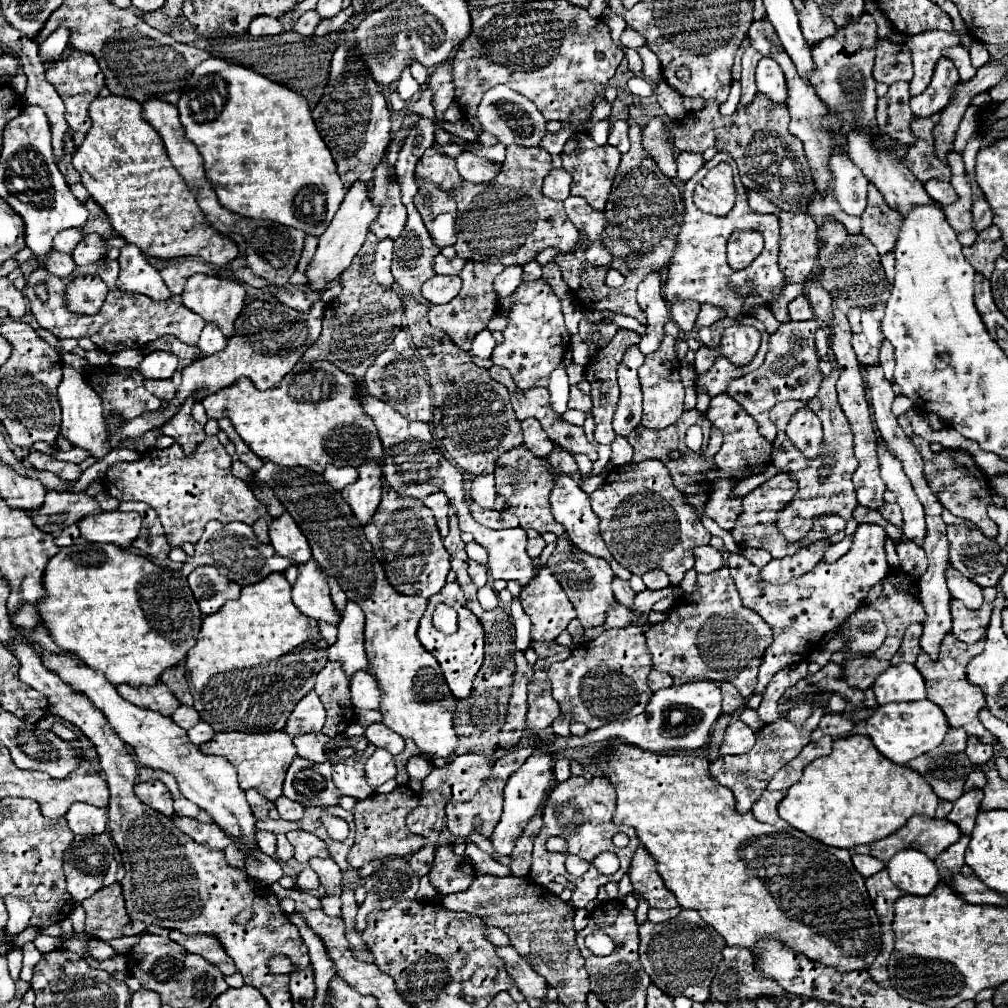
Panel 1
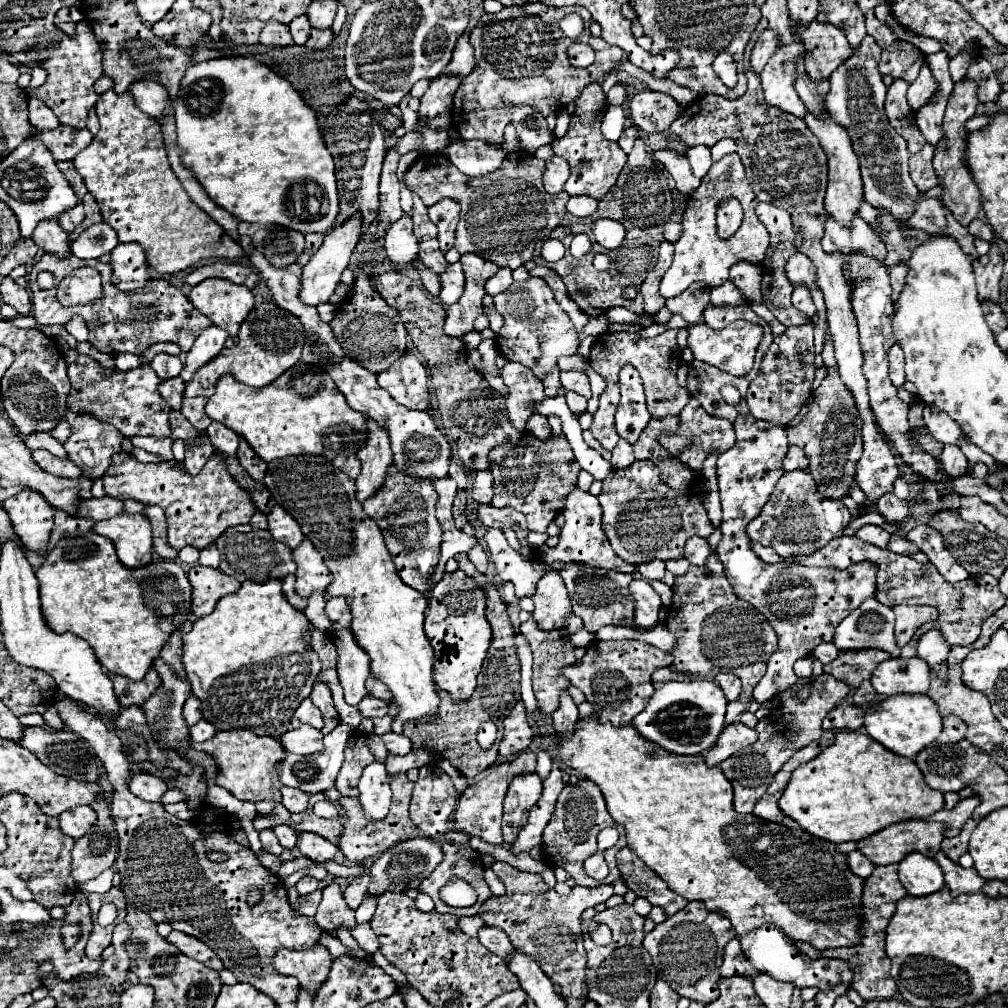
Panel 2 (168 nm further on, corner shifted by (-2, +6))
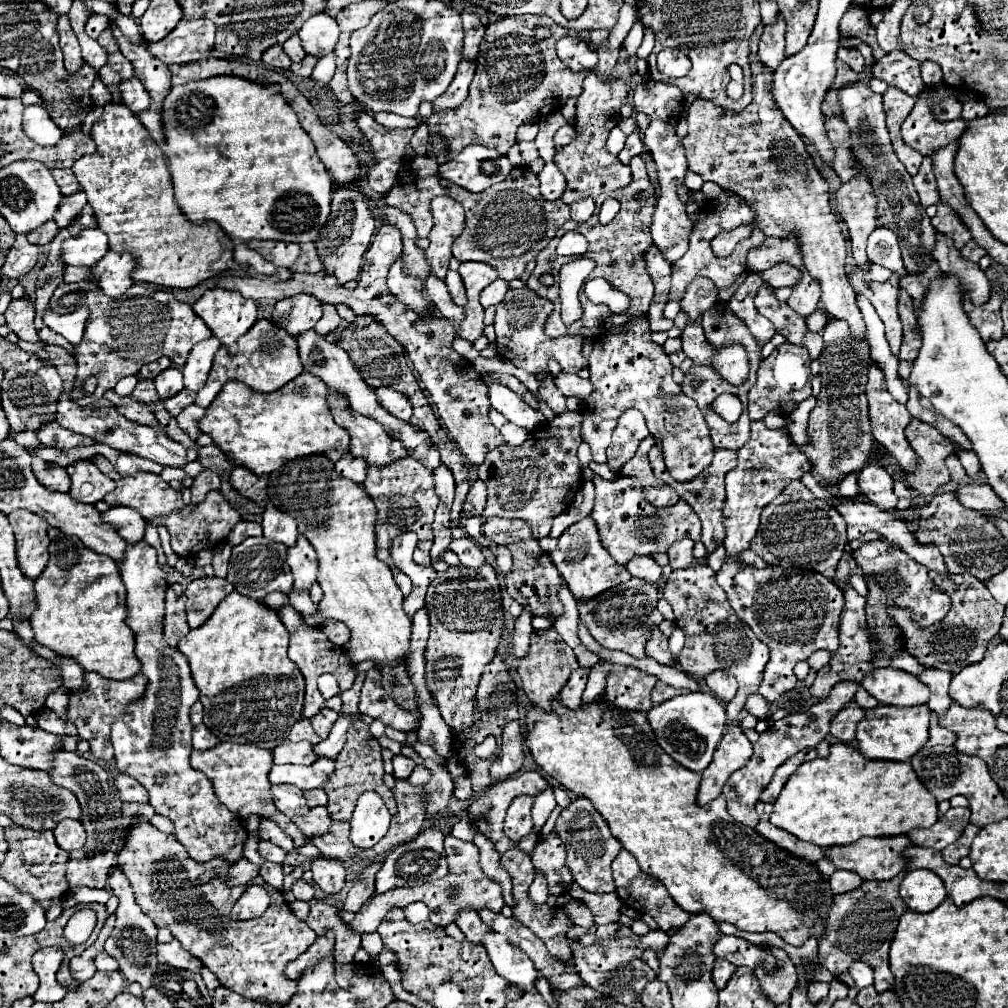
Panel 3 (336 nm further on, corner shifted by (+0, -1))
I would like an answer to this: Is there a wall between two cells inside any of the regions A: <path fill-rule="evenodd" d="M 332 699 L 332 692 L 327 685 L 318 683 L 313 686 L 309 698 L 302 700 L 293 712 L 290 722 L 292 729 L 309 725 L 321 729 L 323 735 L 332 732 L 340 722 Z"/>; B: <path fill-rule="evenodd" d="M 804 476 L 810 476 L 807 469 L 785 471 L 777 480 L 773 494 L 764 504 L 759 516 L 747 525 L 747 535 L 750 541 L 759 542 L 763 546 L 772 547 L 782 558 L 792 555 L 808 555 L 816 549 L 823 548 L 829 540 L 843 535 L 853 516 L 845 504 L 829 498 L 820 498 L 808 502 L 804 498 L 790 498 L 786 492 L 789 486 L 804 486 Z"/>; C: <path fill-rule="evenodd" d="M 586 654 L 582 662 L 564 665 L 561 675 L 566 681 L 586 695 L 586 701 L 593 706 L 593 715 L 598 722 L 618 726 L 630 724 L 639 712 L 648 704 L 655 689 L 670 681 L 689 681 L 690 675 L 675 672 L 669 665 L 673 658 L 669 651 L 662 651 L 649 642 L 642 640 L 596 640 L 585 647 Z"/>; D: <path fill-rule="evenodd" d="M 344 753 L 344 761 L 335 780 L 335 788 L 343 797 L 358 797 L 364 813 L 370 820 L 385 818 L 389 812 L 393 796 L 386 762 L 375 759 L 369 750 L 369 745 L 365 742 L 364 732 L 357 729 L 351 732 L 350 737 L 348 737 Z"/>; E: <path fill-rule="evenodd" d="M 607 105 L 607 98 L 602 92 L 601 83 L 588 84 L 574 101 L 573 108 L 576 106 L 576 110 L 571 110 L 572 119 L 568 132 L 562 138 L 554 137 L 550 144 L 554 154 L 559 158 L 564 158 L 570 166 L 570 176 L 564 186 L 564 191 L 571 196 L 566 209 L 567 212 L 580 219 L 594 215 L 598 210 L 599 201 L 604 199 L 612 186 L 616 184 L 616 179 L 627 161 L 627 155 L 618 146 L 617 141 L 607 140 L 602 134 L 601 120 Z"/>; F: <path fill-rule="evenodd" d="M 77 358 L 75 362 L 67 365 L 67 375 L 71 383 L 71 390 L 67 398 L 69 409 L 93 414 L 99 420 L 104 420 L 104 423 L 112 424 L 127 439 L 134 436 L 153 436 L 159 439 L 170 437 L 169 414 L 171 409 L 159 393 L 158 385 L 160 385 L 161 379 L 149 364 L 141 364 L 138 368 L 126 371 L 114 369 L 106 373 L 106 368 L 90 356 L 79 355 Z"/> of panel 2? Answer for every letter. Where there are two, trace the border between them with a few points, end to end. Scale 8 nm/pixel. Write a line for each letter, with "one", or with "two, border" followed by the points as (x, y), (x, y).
A: two, border (309, 696), (322, 716), (321, 729)
B: one
C: two, border (668, 667), (658, 667), (651, 674), (650, 681), (655, 688)
D: two, border (375, 759), (363, 768), (357, 784), (358, 796)
E: two, border (571, 196), (578, 194), (589, 195), (599, 200)
F: one

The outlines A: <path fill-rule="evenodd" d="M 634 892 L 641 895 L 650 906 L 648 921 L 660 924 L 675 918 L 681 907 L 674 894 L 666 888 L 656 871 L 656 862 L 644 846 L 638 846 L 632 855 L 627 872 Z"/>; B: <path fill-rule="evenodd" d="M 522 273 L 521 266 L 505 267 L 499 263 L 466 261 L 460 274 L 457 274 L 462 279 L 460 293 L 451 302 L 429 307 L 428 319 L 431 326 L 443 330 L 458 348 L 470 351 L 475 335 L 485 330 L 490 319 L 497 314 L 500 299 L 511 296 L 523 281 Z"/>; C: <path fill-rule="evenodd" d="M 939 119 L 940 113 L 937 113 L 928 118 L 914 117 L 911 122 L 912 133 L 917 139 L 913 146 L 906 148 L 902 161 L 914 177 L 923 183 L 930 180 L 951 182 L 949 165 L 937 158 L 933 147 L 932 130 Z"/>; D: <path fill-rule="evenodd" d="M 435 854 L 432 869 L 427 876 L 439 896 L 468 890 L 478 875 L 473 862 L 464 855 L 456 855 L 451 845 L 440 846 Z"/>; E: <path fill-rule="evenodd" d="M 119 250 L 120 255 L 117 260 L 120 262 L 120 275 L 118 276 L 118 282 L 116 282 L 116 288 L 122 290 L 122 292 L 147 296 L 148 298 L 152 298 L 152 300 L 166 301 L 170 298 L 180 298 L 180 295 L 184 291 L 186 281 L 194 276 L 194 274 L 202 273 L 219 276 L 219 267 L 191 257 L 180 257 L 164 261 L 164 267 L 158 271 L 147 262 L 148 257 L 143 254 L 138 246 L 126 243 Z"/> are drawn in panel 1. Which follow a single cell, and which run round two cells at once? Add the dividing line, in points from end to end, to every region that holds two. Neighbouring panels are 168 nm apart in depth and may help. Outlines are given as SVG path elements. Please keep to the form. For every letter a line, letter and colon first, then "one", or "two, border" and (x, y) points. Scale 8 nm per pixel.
A: two, border (678, 906), (676, 905), (668, 909), (650, 908)
B: two, border (505, 267), (492, 283), (492, 290), (499, 300)
C: one
D: one
E: two, border (159, 271), (162, 281), (174, 297)

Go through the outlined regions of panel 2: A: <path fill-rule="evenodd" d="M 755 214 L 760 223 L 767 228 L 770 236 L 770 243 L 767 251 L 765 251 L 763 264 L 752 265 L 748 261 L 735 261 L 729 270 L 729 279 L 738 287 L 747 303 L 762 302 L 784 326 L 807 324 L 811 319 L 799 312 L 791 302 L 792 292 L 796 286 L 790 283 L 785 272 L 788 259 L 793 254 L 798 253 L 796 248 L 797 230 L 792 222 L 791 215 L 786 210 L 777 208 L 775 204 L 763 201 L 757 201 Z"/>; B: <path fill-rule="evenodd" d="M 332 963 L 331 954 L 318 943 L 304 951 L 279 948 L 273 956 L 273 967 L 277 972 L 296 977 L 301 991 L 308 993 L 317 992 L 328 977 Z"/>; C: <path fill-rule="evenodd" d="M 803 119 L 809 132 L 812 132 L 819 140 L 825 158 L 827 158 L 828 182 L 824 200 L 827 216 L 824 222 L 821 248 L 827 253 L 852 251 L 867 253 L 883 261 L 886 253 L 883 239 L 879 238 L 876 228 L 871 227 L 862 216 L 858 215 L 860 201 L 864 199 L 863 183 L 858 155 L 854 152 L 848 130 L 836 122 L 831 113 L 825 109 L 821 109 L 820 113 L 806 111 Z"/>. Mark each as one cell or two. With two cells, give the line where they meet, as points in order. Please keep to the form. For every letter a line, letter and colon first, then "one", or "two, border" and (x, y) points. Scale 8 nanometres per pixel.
A: two, border (761, 265), (760, 283), (761, 301)
B: one
C: two, border (857, 213), (850, 219), (847, 225), (841, 224), (829, 213), (827, 214)

